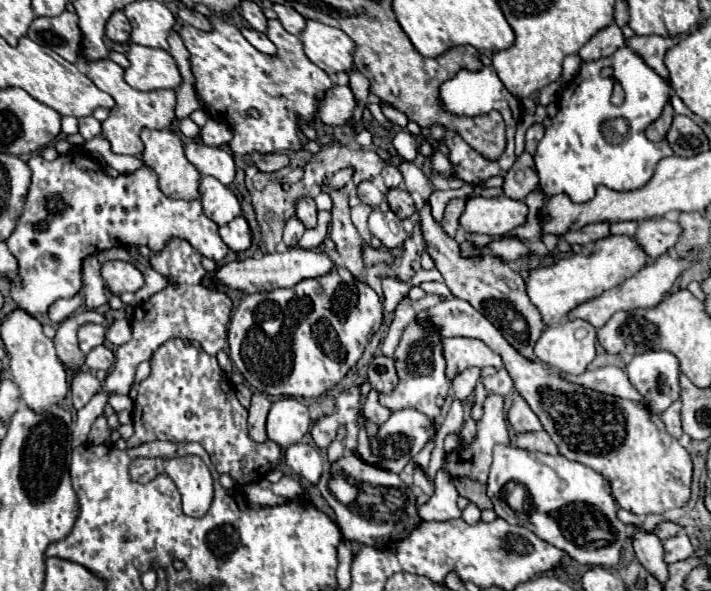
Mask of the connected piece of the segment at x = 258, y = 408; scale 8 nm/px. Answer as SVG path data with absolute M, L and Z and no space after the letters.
M255 392L253 398L251 398L249 418L247 418L247 424L249 424L249 438L253 438L255 442L265 442L265 440L267 440L265 420L267 420L269 408L271 408L271 400L269 400L265 394Z

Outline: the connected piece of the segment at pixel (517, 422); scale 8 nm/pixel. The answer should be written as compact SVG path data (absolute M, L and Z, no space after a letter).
M519 396L515 398L513 406L509 408L509 424L515 428L515 432L537 432L543 430L539 418L535 416L535 412L529 408L529 404Z

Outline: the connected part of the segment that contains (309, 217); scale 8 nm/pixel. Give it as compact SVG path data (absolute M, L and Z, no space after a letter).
M302 198L296 202L296 216L305 228L317 226L317 208L313 198Z

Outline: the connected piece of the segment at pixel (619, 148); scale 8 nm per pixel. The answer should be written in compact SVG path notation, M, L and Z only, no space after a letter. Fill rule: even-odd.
M627 46L605 60L585 64L563 90L559 112L539 144L535 158L541 180L539 190L547 198L557 192L569 192L573 202L585 202L593 198L601 184L613 190L637 190L645 186L657 162L673 156L669 142L649 142L645 136L645 128L661 116L671 94L673 88ZM605 66L615 70L615 78L625 90L625 102L621 106L611 104L611 78L601 76L601 68Z

